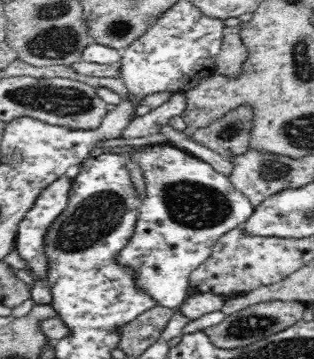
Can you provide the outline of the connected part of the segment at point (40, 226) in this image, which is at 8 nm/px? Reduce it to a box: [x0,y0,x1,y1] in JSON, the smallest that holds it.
[16,176,73,305]

